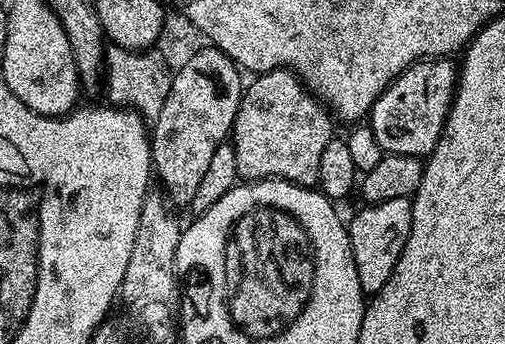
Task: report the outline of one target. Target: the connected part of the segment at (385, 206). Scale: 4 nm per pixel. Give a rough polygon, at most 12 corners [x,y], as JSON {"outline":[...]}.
{"outline":[[390,198],[347,221],[365,294],[390,282],[410,238],[412,201]]}

